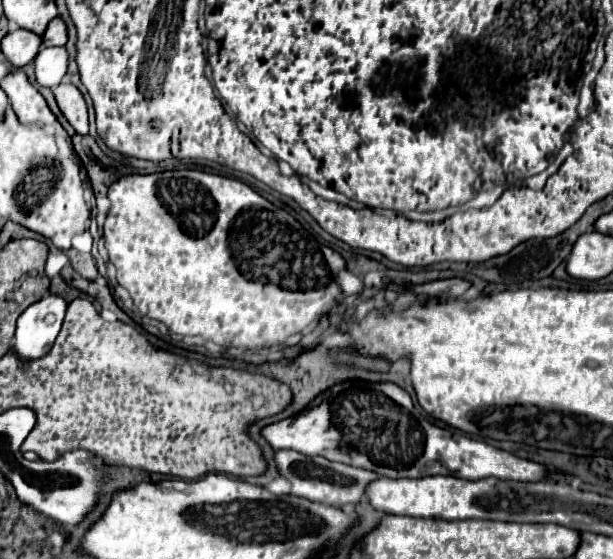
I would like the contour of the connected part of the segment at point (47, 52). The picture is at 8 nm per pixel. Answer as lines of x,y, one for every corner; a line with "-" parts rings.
40,47
34,59
36,79
42,87
58,87
68,71
68,53
64,47

